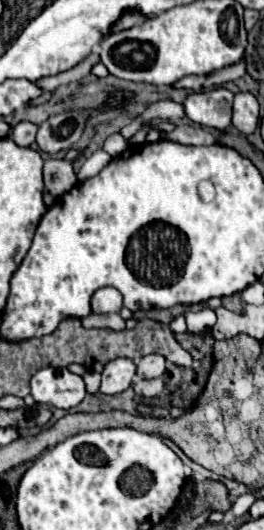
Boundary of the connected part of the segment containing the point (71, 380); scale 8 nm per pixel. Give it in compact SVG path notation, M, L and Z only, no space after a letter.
M66 367L40 369L30 381L30 393L36 403L48 403L58 409L72 409L86 397L86 383Z

